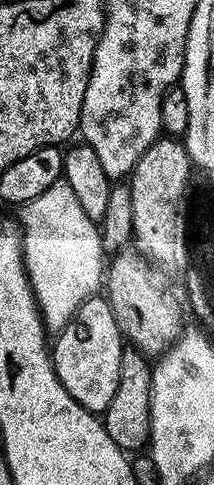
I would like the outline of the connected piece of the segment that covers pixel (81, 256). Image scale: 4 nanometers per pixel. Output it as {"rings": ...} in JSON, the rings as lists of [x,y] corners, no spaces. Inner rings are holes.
{"rings":[[[63,181],[51,185],[39,197],[20,208],[19,230],[25,271],[37,299],[37,308],[50,332],[60,333],[73,315],[103,283],[101,233],[98,224],[83,213],[71,185]]]}

